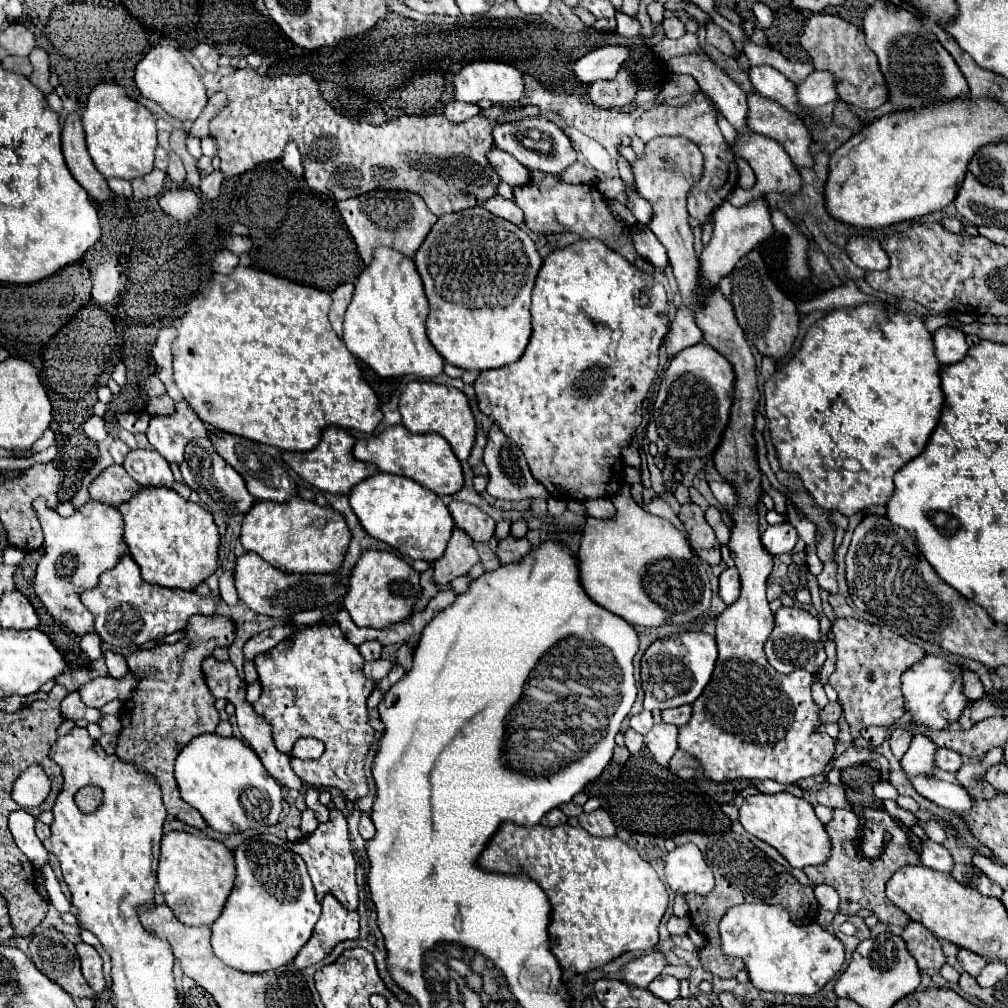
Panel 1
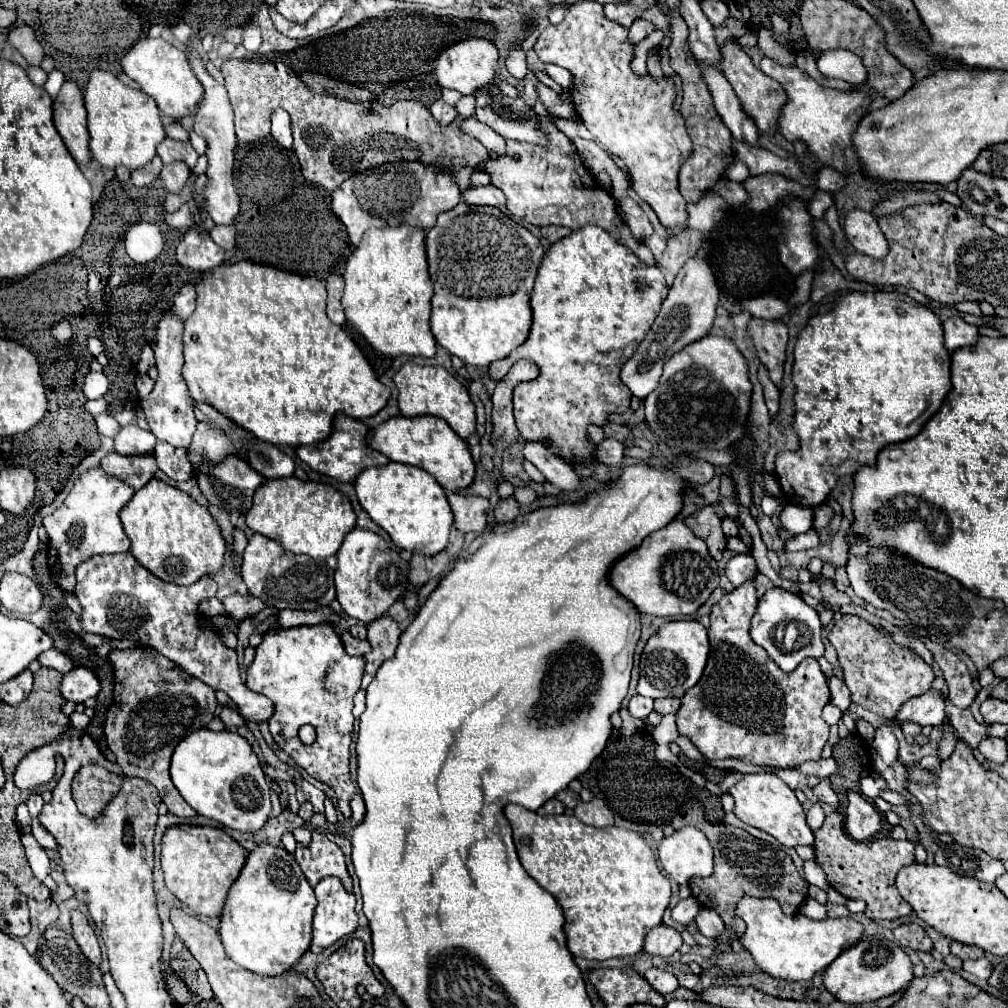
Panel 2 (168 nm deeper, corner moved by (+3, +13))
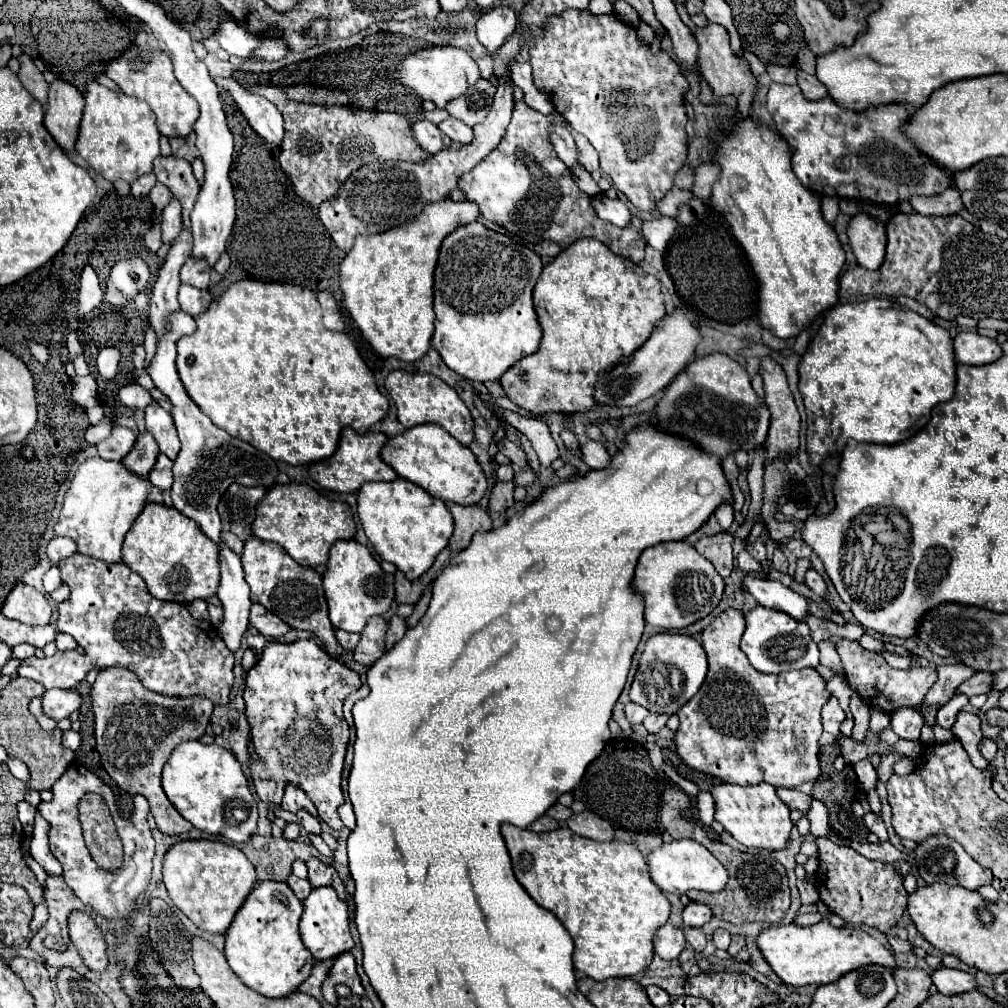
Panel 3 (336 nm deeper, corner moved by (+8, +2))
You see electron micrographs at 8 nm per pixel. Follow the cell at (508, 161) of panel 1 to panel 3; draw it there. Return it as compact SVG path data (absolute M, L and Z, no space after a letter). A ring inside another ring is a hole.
M448 117L448 121L442 121L438 127L442 133L446 133L456 143L472 143L474 141L474 131L454 117Z

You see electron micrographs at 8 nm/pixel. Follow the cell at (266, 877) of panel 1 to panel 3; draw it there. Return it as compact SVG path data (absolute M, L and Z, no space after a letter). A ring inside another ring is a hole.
M258 881L252 887L248 899L242 903L224 935L226 961L250 989L276 999L296 991L298 985L308 979L314 959L300 939L300 915L302 901L294 895L288 883Z

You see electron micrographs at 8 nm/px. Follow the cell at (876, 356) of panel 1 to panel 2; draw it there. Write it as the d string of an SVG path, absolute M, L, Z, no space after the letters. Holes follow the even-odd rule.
M851 292L843 296L841 300L837 300L833 312L825 316L815 316L809 320L809 324L799 332L799 338L795 344L795 364L793 364L793 382L797 386L795 428L799 434L800 447L795 452L786 451L778 454L775 461L775 475L788 502L800 506L819 506L821 502L825 502L825 498L835 488L841 476L847 476L847 474L853 476L859 466L875 464L877 450L881 450L887 444L897 444L907 438L913 438L923 428L923 424L939 410L943 398L951 390L951 354L945 348L941 326L943 322L939 320L939 316L935 316L929 308L921 304L913 304L909 296L899 294L899 292L873 292L873 294Z

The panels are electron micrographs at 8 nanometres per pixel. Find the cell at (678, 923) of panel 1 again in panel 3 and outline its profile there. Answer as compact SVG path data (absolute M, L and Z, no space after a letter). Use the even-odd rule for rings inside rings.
M690 903L690 905L684 907L684 913L682 913L684 927L702 927L710 919L712 919L712 911L708 909L708 905Z

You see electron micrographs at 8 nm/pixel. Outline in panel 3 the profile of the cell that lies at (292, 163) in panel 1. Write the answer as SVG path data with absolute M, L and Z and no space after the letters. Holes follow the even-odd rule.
M232 77L213 78L216 85L226 87L232 97L238 103L238 109L246 117L248 125L272 147L280 147L284 139L284 125L282 125L282 115L280 111L264 97L248 93L244 87L241 87Z

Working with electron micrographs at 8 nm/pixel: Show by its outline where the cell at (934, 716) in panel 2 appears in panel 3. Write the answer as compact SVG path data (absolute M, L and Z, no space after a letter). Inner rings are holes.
M958 663L958 665L942 665L936 671L938 671L938 681L930 687L930 691L928 691L926 699L924 699L924 707L930 707L932 703L936 707L946 705L954 697L960 683L974 675L974 671L968 669L962 663Z

